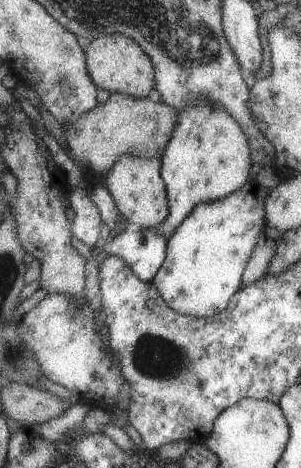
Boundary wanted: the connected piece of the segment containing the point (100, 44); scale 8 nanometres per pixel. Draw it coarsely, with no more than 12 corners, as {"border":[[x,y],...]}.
{"border":[[100,34],[88,46],[101,90],[145,98],[157,87],[137,39]]}

